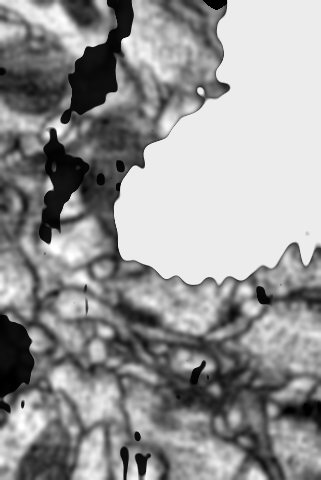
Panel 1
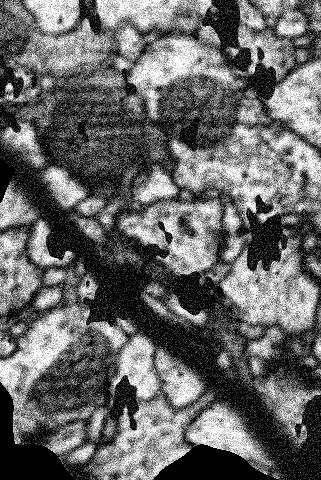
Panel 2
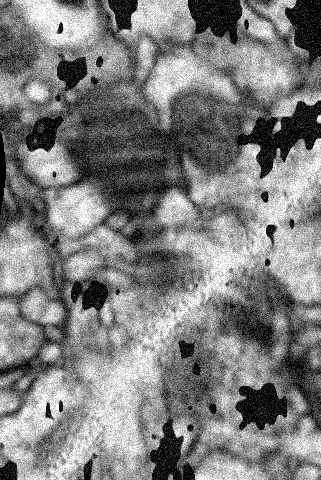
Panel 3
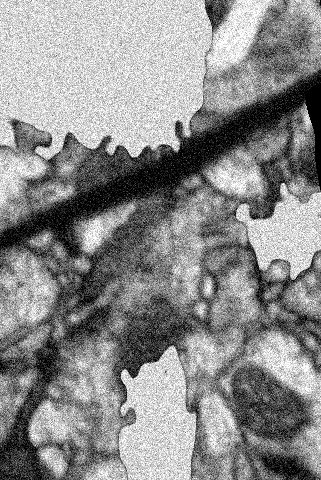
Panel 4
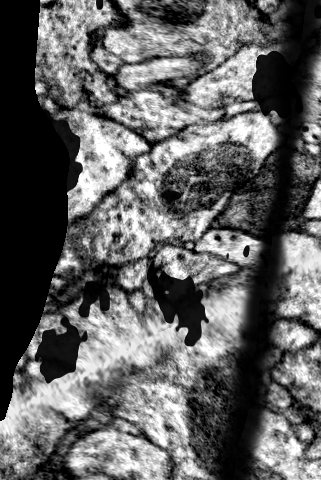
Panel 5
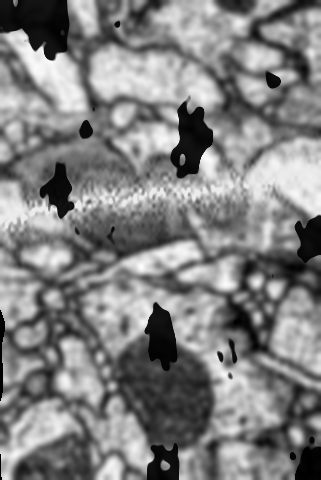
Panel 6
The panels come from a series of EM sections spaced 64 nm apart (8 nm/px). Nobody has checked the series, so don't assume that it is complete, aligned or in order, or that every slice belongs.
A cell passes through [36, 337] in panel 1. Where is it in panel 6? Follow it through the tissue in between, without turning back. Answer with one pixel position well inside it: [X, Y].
[30, 337]

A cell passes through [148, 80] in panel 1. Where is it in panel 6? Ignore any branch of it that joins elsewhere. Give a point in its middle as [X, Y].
[122, 113]

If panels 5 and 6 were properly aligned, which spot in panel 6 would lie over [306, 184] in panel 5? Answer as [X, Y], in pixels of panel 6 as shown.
[31, 186]

